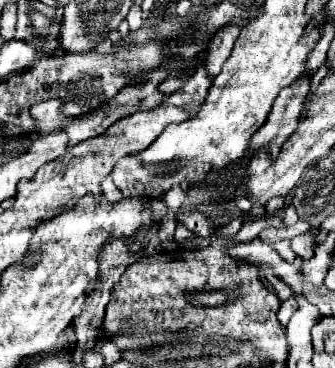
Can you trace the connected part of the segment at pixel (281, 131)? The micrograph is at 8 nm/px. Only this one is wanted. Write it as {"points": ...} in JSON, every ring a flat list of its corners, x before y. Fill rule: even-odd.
{"points":[[304,78,304,80,296,80,296,84,290,84,288,88,284,88,280,92,280,96,274,100,268,120,252,136,250,148,256,150,256,148,262,148,264,144,276,142,270,146,272,156,276,156,276,152,280,152,278,144,282,144,296,130,296,122,298,122,308,86,310,86,310,78]]}

